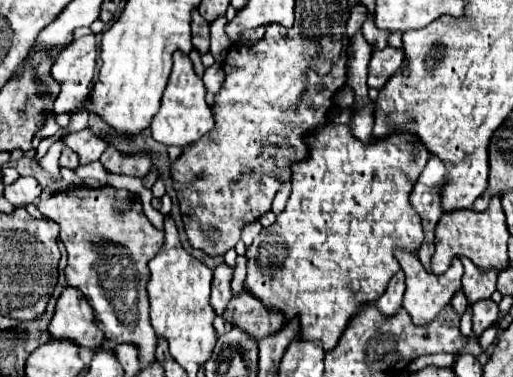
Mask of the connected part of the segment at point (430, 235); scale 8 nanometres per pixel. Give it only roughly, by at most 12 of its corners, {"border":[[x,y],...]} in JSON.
{"border":[[432,154],[410,194],[424,226],[418,258],[430,270],[446,164]]}

